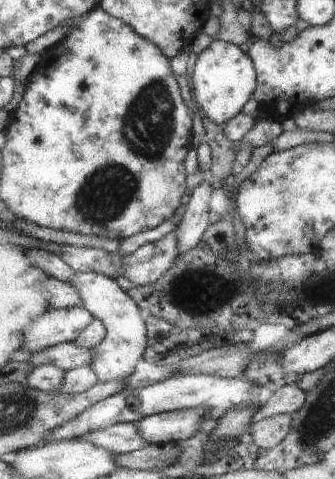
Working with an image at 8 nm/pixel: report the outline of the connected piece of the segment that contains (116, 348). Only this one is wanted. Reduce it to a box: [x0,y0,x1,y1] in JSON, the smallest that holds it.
[71,271,150,382]

